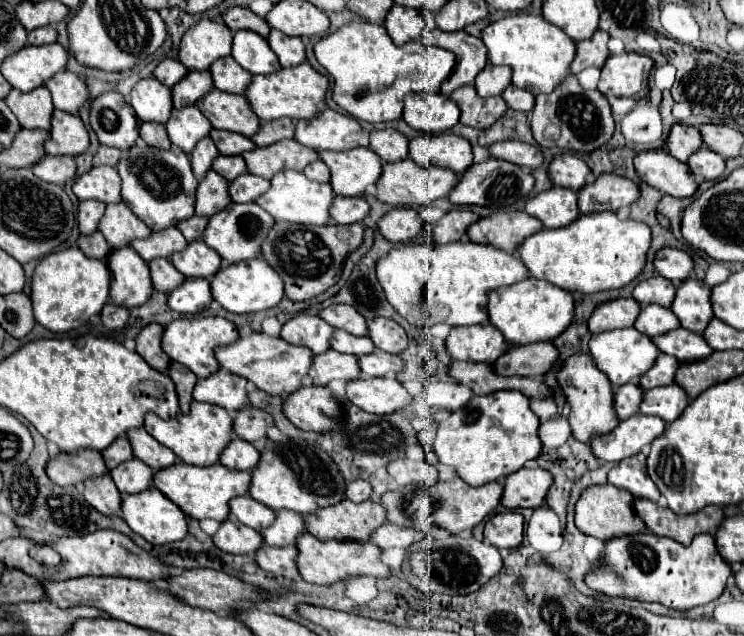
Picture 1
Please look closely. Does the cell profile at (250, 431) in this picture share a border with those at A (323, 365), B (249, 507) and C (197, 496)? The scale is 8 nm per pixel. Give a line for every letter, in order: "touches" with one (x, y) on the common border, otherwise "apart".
A: apart
B: apart
C: apart

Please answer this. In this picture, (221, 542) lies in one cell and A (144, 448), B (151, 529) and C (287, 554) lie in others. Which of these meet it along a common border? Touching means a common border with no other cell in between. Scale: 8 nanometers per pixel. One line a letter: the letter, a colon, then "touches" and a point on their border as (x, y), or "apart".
A: apart
B: apart
C: touches (258, 548)

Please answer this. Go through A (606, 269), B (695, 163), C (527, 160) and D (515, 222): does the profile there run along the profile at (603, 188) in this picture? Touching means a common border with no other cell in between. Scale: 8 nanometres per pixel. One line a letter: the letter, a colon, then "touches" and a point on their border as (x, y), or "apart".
A: touches (598, 212)
B: apart
C: apart
D: apart

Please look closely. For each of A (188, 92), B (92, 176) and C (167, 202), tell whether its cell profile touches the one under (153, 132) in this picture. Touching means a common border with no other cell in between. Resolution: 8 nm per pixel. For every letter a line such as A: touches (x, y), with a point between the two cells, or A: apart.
A: apart
B: apart
C: touches (155, 146)

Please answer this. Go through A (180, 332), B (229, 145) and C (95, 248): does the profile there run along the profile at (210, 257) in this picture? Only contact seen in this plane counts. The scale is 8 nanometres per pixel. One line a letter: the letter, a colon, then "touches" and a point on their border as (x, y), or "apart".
A: apart
B: apart
C: apart

